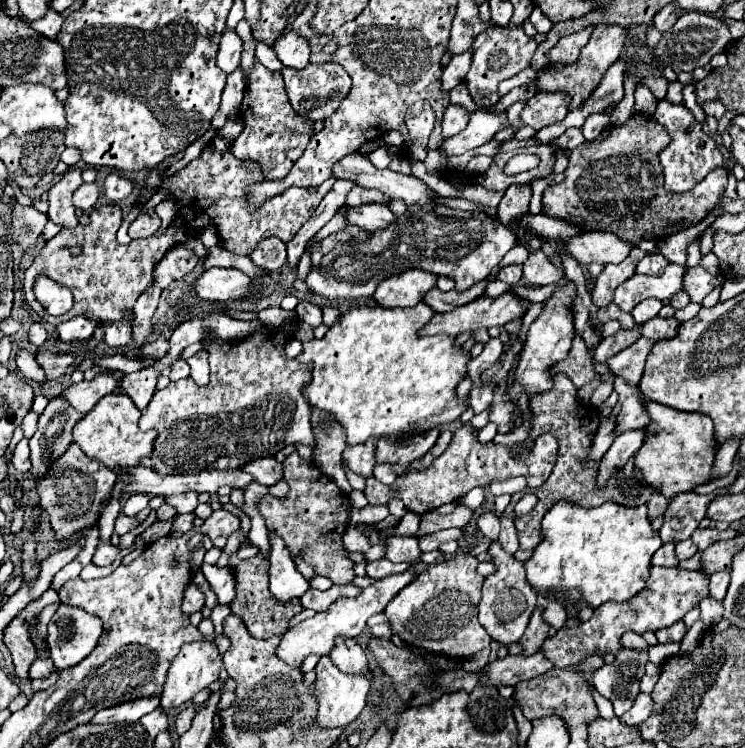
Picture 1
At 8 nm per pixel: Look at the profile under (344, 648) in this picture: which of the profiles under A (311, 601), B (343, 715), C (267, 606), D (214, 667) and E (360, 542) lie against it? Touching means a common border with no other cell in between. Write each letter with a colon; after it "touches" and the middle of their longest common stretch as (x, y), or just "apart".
A: apart
B: touches (344, 672)
C: apart
D: apart
E: apart

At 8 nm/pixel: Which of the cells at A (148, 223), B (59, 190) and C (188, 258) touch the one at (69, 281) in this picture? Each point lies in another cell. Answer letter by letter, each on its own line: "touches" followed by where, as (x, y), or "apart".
A: touches (145, 237)
B: touches (71, 228)
C: touches (162, 258)

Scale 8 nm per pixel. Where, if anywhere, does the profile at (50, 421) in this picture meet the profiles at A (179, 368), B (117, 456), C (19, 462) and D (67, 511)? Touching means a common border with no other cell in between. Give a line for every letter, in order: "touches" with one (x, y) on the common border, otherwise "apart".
A: apart
B: touches (74, 427)
C: touches (29, 457)
D: touches (54, 463)

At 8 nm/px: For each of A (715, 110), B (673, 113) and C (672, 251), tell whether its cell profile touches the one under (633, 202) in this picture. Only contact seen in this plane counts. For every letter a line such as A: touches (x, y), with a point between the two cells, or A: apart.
A: apart
B: touches (661, 163)
C: touches (683, 229)

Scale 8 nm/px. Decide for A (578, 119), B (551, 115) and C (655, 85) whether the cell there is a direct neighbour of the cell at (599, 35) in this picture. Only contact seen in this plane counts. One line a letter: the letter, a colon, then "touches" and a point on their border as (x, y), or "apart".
A: touches (597, 84)
B: touches (563, 92)
C: apart

